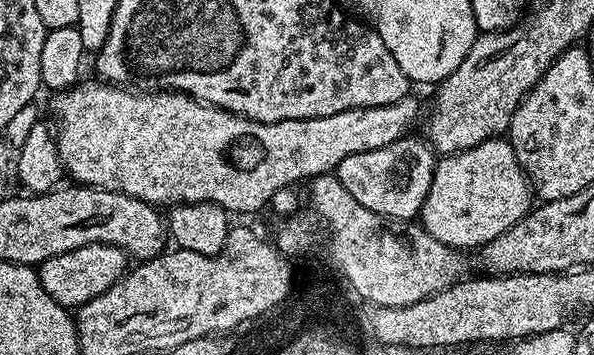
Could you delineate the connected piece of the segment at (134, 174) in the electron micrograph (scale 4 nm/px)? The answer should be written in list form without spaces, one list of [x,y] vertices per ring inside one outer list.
[[[96,78],[93,79],[87,80],[86,83],[78,81],[73,86],[66,87],[52,96],[53,115],[57,118],[57,127],[55,123],[57,156],[61,158],[64,174],[68,178],[70,175],[73,178],[70,180],[74,184],[123,193],[127,197],[135,197],[144,203],[152,203],[158,209],[170,209],[177,204],[186,203],[213,203],[229,213],[234,213],[234,211],[261,211],[284,187],[289,187],[292,183],[303,182],[302,184],[304,184],[306,181],[311,181],[316,175],[328,175],[336,172],[339,161],[343,161],[343,157],[351,157],[351,153],[367,153],[371,149],[383,149],[387,145],[406,138],[412,132],[409,130],[412,129],[413,122],[417,119],[417,103],[413,100],[413,97],[406,97],[395,101],[391,105],[356,107],[355,109],[347,109],[343,113],[331,113],[331,117],[311,117],[310,119],[288,119],[287,121],[275,121],[274,123],[260,123],[254,119],[248,119],[242,115],[212,107],[209,103],[200,103],[199,100],[193,99],[181,91],[153,89],[148,92],[150,95],[140,95],[139,92],[130,90],[128,86],[114,85],[98,81]]]

